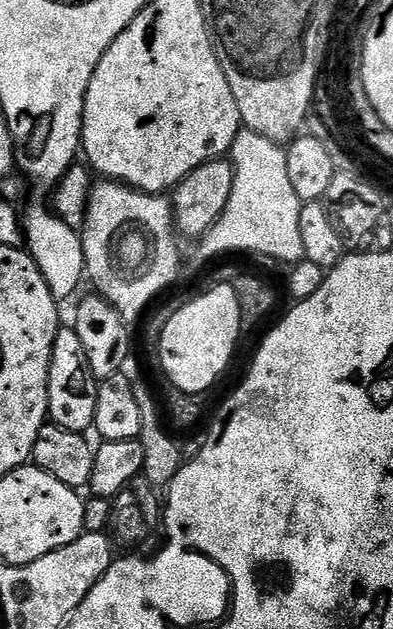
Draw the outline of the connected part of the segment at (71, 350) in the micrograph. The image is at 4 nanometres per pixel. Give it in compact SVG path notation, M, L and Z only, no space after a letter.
M60 327L53 342L51 369L47 383L47 415L50 423L65 430L86 433L94 425L97 410L99 384L93 370L89 370L89 357L85 354L85 345L77 338L74 327Z

